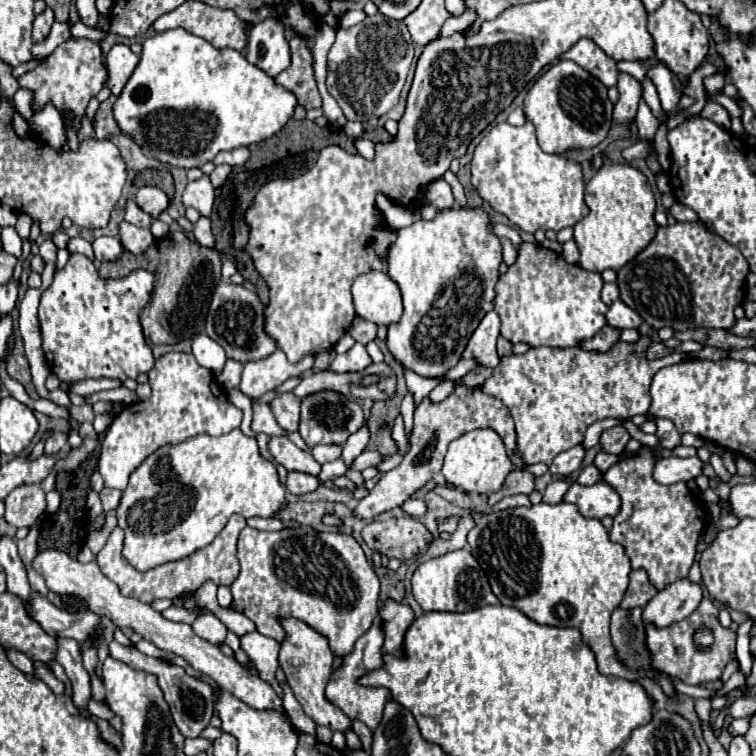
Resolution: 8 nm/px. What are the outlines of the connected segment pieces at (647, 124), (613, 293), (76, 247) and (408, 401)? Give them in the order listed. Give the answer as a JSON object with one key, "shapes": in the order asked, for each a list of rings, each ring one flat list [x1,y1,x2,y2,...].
{"shapes":[[[641,97,641,101,639,101,639,111,637,111,635,123,637,123,637,129,639,129,639,137,641,137,641,139,653,139,653,135,655,135,655,131,657,131,657,127,659,127,659,121,653,117,653,113,651,113,651,109,647,107,647,103,643,101,643,97]],[[605,283,605,285,603,285,603,291,601,291,601,299,603,299,607,305,611,305,613,301,617,301,617,299,619,299,619,289,617,289,617,285,615,285,615,283]],[[73,237,73,239,69,239,67,249,69,249,69,253,83,253,83,255,87,255,89,259,93,259,91,243,85,241,85,239,81,239,81,237]],[[407,393,407,397,401,403,401,415,403,415,403,423,405,423,405,435,409,437,409,433,413,431,413,411,415,411,415,403,411,393]]]}

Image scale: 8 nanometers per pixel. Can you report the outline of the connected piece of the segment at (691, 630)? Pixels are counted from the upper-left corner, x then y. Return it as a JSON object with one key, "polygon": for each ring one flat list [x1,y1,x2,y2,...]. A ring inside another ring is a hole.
{"polygon":[[703,599,701,605,687,619,671,625,671,627,657,629,657,627,649,625,647,627,647,649,649,649,651,667,659,669,667,675,679,677,683,683,689,683,689,685,699,685,699,683,721,679,725,665,735,657,735,633,731,629,723,629,717,615,719,615,719,609,713,605,713,601],[699,629,707,629,713,633,715,641,713,641,711,649,701,649,695,643,695,631,699,631]]}

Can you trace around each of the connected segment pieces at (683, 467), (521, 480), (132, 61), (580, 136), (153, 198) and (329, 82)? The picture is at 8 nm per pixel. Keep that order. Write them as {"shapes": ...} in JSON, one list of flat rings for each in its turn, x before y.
{"shapes":[[[667,457,667,459,657,459,653,465,653,477,657,483,671,485,677,481,691,481,693,477,701,475,701,459,699,457]],[[511,471,509,475,507,475,507,479,505,479,505,485,497,491,497,493,491,493,489,495,489,507,493,507,495,503,499,503,503,497,507,497,507,495,519,495,519,493,523,493,523,495,529,495,531,491,533,491,533,481,535,481,535,477,529,473,529,471]],[[115,45,107,53,107,69,109,69,109,81,107,87,115,97,121,95,121,89,125,87,125,81,133,75,133,69,137,67,139,57,127,47,127,45]],[[561,59,559,63,549,67,533,83,533,87,525,95,525,107,523,109,525,109,527,119,537,129,537,141,539,141,541,149,545,153,553,153,553,155,561,155,561,153,565,153,569,149,591,149,591,147,599,145,607,137,607,133,611,129,613,103,607,97,607,87,597,77,593,77,591,73,581,69,577,63,565,61,565,59]],[[139,187,137,195,135,195,135,201,153,219,157,219,157,215,161,211,165,211,167,209,167,203,169,203,167,195,159,187]],[[377,13,359,25,337,29,337,39,327,55,325,85,349,121,367,121,389,113,397,105,411,61,413,43,405,23]]]}

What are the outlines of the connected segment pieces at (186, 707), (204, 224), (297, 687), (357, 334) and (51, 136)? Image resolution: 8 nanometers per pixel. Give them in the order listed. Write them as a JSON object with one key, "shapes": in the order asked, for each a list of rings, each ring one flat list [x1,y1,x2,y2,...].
{"shapes":[[[111,641,107,647,109,647,109,655,111,655,113,659,119,659,119,661,123,661,123,663,127,663,127,665,133,665,135,669,143,669,143,671,147,671,147,673,157,675,159,687,161,687,163,693,165,693,165,701,167,701,169,707,171,707,173,721,175,721,177,729,183,733,183,737,195,739,195,737,201,735,201,731,209,725,211,715,213,715,213,689,211,689,207,683,201,683,199,679,189,677,183,667,167,665,167,663,155,659,155,657,147,657,147,655,139,653,135,645,121,645,121,643,117,643,117,641]],[[199,217,199,221,193,225,193,235,205,247,213,247,213,243,215,243,215,239,211,235,211,223,207,217]],[[283,617,279,621,281,621,281,627,285,629,285,639,281,641,281,649,279,649,279,667,285,671,287,683,293,689,303,711,317,725,325,725,333,731,349,729,351,727,349,717,339,707,335,707,333,703,329,703,325,699,325,685,333,673,333,669,331,669,333,651,329,649,329,639,295,617]],[[357,317,357,319,353,321,353,325,351,325,349,333,351,333,351,337,353,337,355,341,359,341,359,343,367,345,369,341,373,341,373,339,377,337,377,325,373,325,373,323,363,321,363,319,359,319,359,317]],[[51,105,45,111,41,111,35,119,29,119,29,125,35,127,35,131,41,139,53,141,53,147,63,147,65,145,61,115,55,109,51,109]]]}

